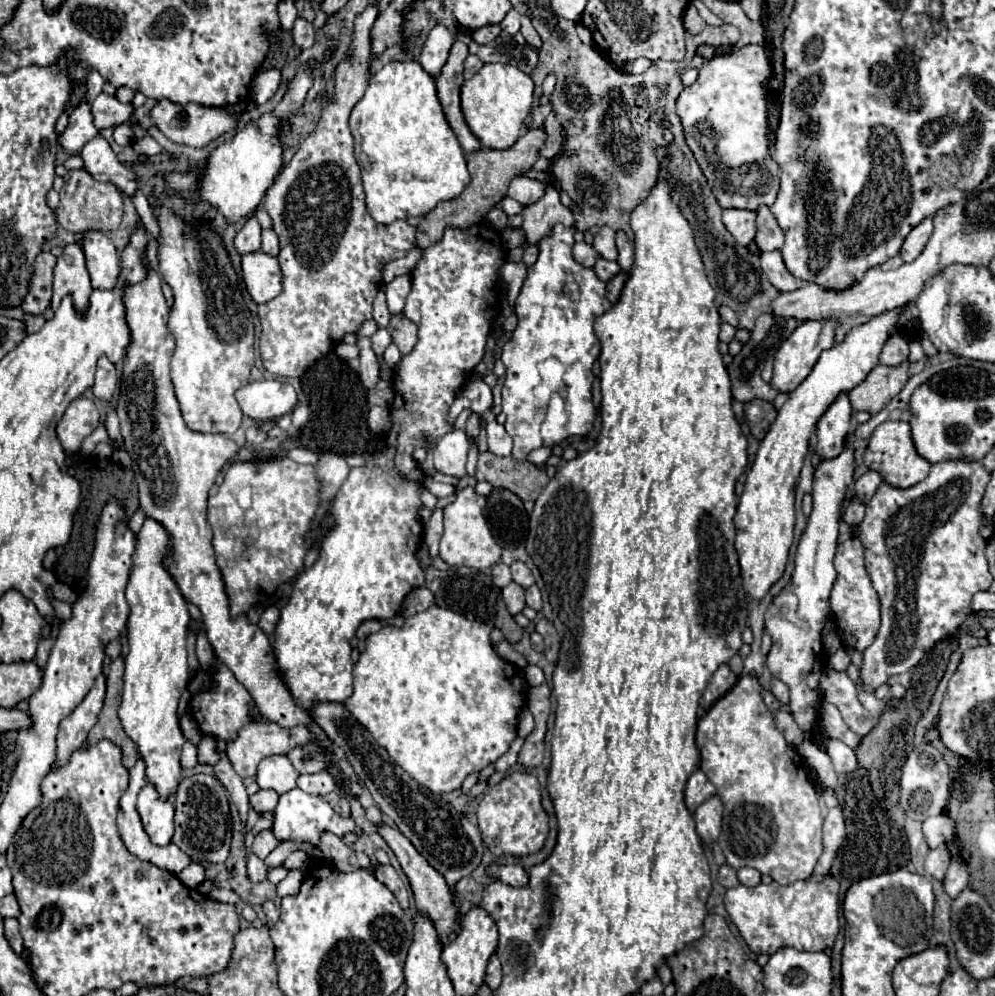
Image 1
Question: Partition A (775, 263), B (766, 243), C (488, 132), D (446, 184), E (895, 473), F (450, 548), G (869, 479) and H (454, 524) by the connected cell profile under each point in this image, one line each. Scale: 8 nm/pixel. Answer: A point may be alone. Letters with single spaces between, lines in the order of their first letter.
A
B
C
D
E
F H
G

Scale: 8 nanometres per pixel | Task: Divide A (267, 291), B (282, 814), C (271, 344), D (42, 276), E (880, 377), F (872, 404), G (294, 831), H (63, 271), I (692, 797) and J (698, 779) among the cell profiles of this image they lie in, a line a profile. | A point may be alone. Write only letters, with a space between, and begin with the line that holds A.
A
B G
C
D
E F
H
I J

